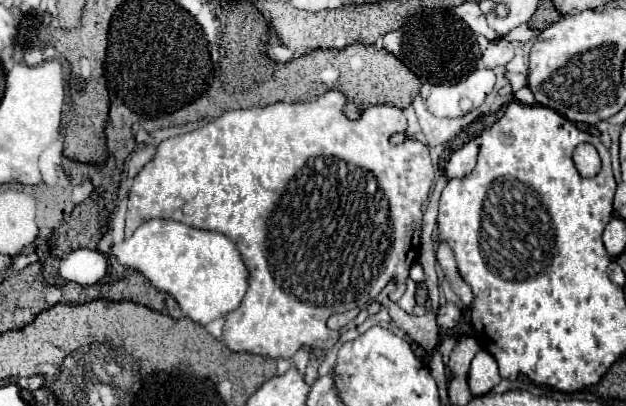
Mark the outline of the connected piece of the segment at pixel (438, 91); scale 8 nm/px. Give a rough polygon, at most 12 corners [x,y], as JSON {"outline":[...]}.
{"outline":[[477,68],[453,86],[431,86],[425,108],[457,118],[483,104],[495,74]]}

